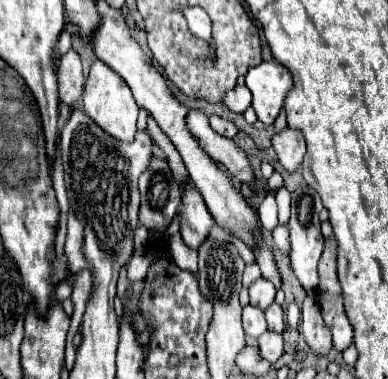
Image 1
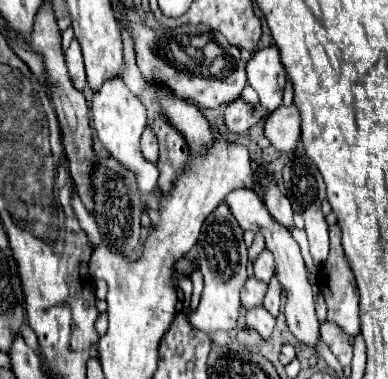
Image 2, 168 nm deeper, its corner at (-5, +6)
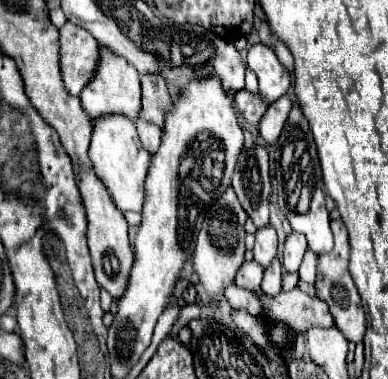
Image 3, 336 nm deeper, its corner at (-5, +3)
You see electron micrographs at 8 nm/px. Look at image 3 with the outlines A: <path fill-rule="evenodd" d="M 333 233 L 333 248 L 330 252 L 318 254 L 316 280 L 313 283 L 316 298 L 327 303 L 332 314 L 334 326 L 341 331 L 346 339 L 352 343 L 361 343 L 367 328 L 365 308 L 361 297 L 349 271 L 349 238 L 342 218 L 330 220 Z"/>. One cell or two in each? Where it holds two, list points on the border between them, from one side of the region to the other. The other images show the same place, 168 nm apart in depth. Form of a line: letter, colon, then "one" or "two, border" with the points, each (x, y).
A: one

